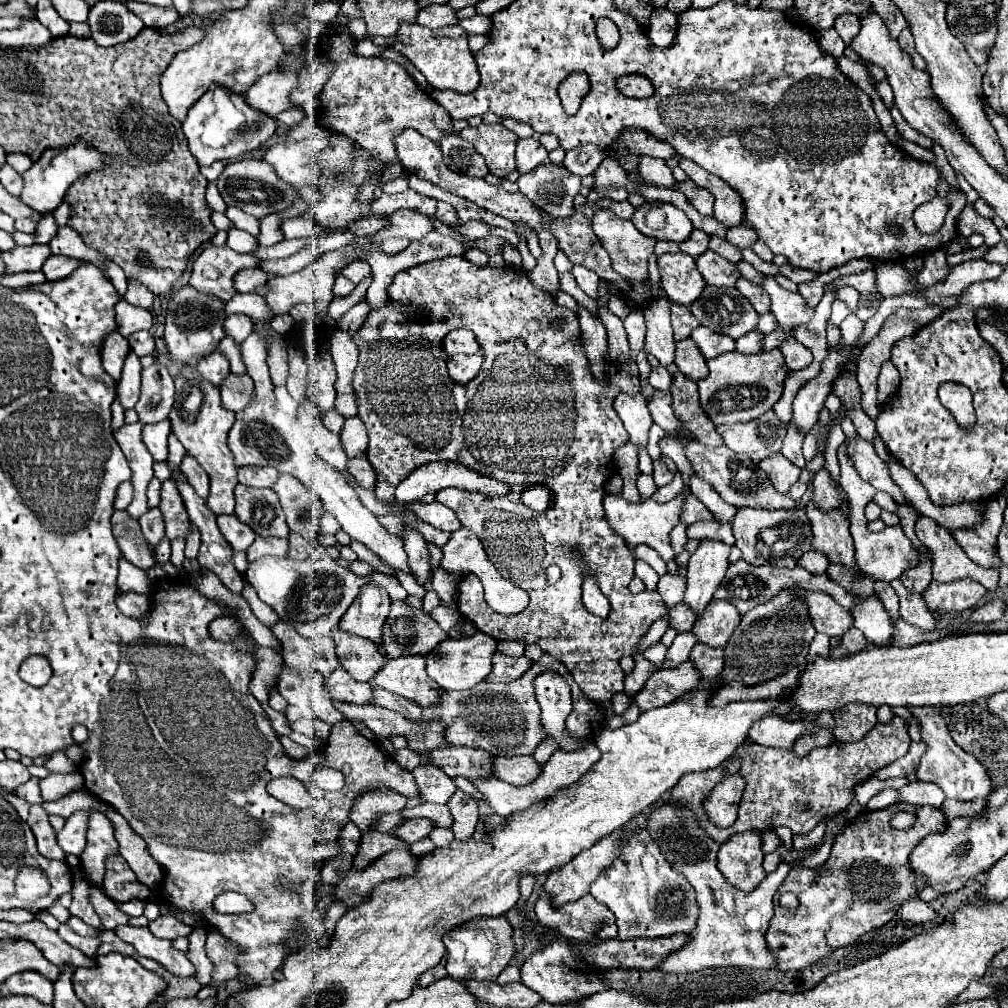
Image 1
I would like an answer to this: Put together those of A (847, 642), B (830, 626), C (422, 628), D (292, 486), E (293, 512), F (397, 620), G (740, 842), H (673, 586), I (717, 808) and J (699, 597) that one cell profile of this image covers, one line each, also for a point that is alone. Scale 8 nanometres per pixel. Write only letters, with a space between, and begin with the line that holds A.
A
B
C F
D E
G
H
I
J

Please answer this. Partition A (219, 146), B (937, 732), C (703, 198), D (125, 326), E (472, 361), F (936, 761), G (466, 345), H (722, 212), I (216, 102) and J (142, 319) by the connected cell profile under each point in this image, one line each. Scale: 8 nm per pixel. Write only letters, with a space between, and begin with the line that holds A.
A I
B F
C
D J
E
G
H

